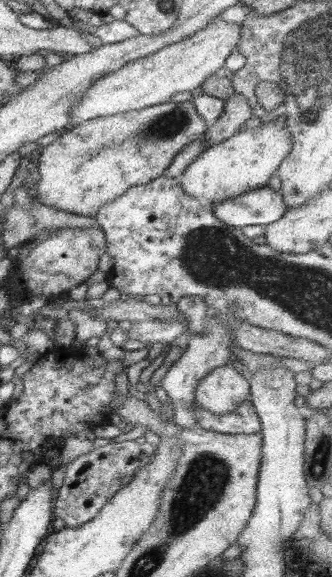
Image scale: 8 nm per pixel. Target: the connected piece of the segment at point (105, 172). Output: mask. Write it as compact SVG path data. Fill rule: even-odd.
M170 101L140 110L91 119L73 128L67 128L64 134L39 152L40 161L36 171L40 174L40 179L35 185L38 193L34 201L60 211L95 217L99 209L124 195L127 189L164 176L174 156L194 139L202 136L208 128L192 101L180 104Z

